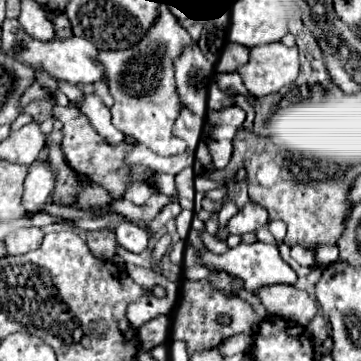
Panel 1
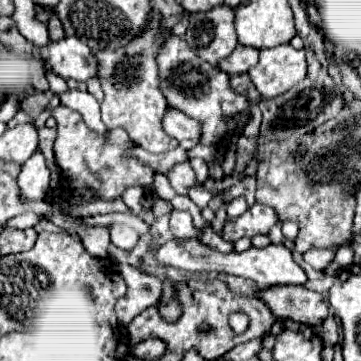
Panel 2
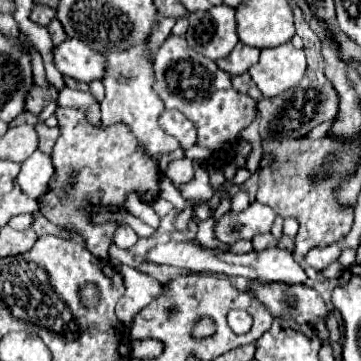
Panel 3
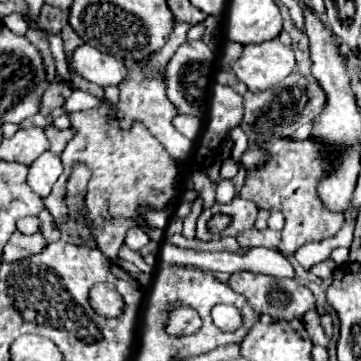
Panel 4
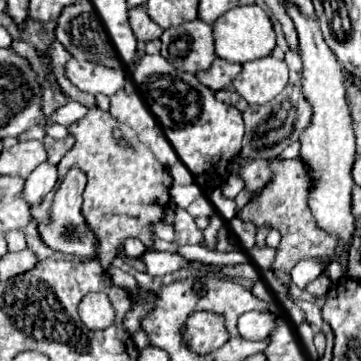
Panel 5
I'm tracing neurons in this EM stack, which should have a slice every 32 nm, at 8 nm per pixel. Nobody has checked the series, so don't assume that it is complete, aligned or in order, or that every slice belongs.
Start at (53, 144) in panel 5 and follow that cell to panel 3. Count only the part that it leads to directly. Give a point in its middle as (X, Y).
(48, 137)

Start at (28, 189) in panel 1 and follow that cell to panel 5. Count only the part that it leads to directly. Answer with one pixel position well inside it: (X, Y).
(39, 183)

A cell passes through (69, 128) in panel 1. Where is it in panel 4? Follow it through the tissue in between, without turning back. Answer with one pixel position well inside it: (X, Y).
(129, 175)

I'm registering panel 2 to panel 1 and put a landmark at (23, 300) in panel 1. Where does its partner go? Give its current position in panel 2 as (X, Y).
(20, 299)

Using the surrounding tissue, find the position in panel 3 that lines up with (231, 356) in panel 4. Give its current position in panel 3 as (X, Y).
(244, 359)

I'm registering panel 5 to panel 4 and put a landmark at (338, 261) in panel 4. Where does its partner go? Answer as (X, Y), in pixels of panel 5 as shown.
(331, 276)

